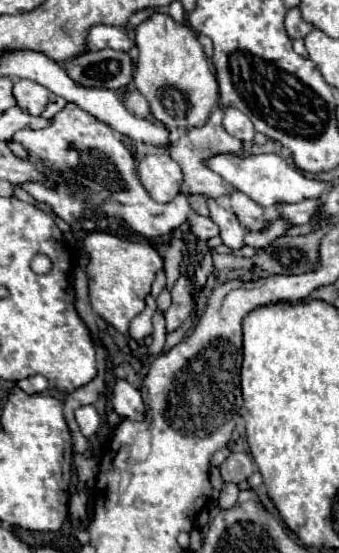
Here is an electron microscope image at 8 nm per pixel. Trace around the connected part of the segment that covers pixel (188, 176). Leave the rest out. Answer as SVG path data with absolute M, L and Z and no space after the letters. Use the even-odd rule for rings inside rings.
M215 108L209 116L209 120L201 126L201 128L191 128L185 136L181 136L177 140L177 144L173 144L173 148L167 148L167 152L173 156L173 160L177 160L177 164L183 170L183 194L201 194L201 196L209 196L209 198L219 198L219 196L227 196L229 194L229 186L225 184L225 180L221 180L221 176L217 176L215 172L209 172L209 168L205 168L205 156L209 156L209 152L243 152L243 144L241 140L229 136L221 124L223 120L223 108Z

